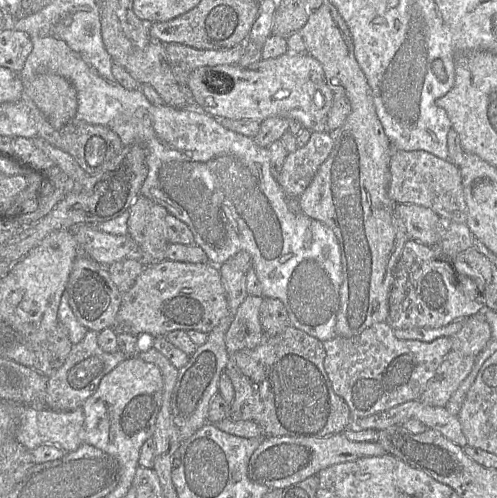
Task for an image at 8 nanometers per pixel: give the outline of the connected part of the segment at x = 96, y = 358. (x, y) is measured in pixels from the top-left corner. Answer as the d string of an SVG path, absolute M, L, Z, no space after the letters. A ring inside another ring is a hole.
M88 330L84 338L77 344L73 344L71 351L63 365L49 376L46 388L46 407L54 411L72 411L82 408L82 405L98 388L101 379L111 372L127 357L120 350L115 353L103 351L98 344L98 332Z

